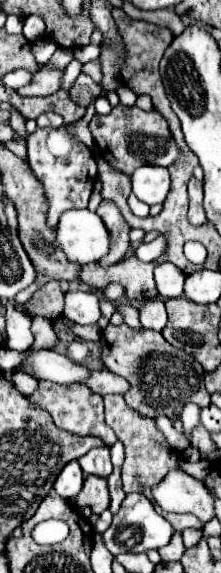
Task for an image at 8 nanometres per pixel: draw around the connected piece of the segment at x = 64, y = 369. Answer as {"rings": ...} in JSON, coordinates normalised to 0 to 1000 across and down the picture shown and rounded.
{"rings":[[[149,613],[113,623],[95,640],[149,640],[186,665],[240,668],[385,668],[412,654],[412,644],[321,630],[303,620],[258,613]]]}

